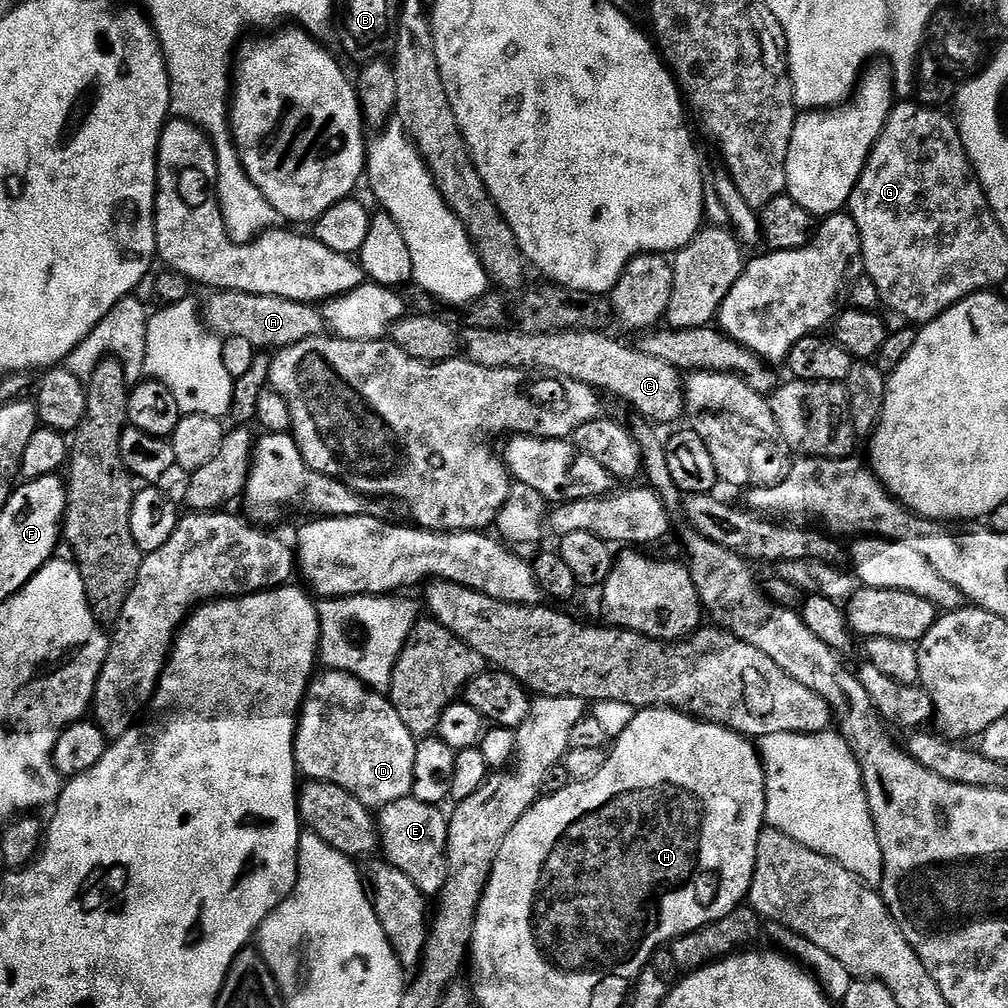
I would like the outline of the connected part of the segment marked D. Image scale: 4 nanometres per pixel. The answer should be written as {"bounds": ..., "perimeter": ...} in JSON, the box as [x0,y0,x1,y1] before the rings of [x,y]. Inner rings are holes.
{"bounds":[294,670,417,809],"perimeter":[[[324,670],[313,675],[312,683],[308,685],[308,695],[300,705],[294,742],[296,767],[303,775],[304,772],[308,775],[305,777],[309,781],[320,780],[342,786],[342,790],[354,794],[354,798],[361,800],[368,808],[382,809],[390,802],[398,802],[412,794],[417,743],[417,737],[406,730],[406,722],[398,718],[398,710],[394,710],[385,693],[367,688],[358,678],[345,672]]]}

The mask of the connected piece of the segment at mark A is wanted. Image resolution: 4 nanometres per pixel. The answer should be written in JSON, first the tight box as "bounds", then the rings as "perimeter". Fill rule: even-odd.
{"bounds":[202,290,326,350],"perimeter":[[[219,290],[208,296],[208,300],[202,304],[202,318],[209,331],[224,338],[245,338],[258,350],[286,348],[311,336],[321,335],[326,326],[323,313],[315,305],[294,302],[292,299]]]}

